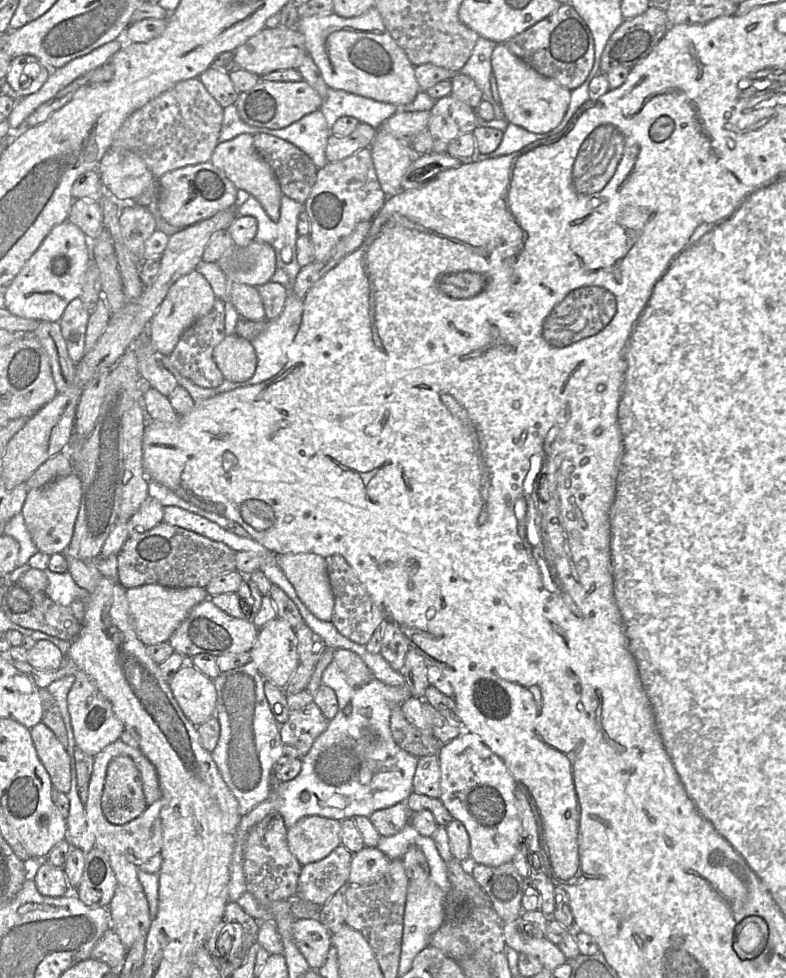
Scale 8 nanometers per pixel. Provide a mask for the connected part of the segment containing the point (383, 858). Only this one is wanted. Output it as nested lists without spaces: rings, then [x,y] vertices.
[[[364,847],[352,855],[349,885],[369,885],[386,873],[391,859],[377,847]]]

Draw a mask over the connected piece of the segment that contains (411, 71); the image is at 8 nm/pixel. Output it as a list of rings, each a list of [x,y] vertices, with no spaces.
[[[375,7],[353,18],[343,18],[334,12],[328,15],[299,18],[296,29],[304,36],[308,55],[320,69],[329,88],[394,104],[400,109],[410,104],[421,92],[415,77],[415,66],[388,33]]]

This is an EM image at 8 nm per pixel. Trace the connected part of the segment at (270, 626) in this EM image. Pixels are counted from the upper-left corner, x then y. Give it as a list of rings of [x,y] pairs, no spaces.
[[[277,616],[259,629],[249,654],[263,679],[284,689],[299,665],[295,629]]]

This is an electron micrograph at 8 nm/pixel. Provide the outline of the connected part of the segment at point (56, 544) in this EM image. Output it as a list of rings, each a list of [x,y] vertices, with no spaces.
[[[75,473],[58,478],[43,487],[28,490],[20,514],[39,552],[48,556],[66,552],[73,536],[81,497],[81,481]]]

